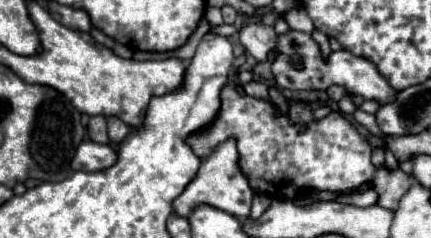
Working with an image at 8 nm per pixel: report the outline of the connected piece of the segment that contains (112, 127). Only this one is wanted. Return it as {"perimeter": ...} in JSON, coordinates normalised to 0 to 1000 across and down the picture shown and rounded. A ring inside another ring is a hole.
{"perimeter":[[[269,487],[251,496],[251,571],[260,605],[278,605],[297,563],[302,563],[302,529],[292,513],[283,513]]]}

